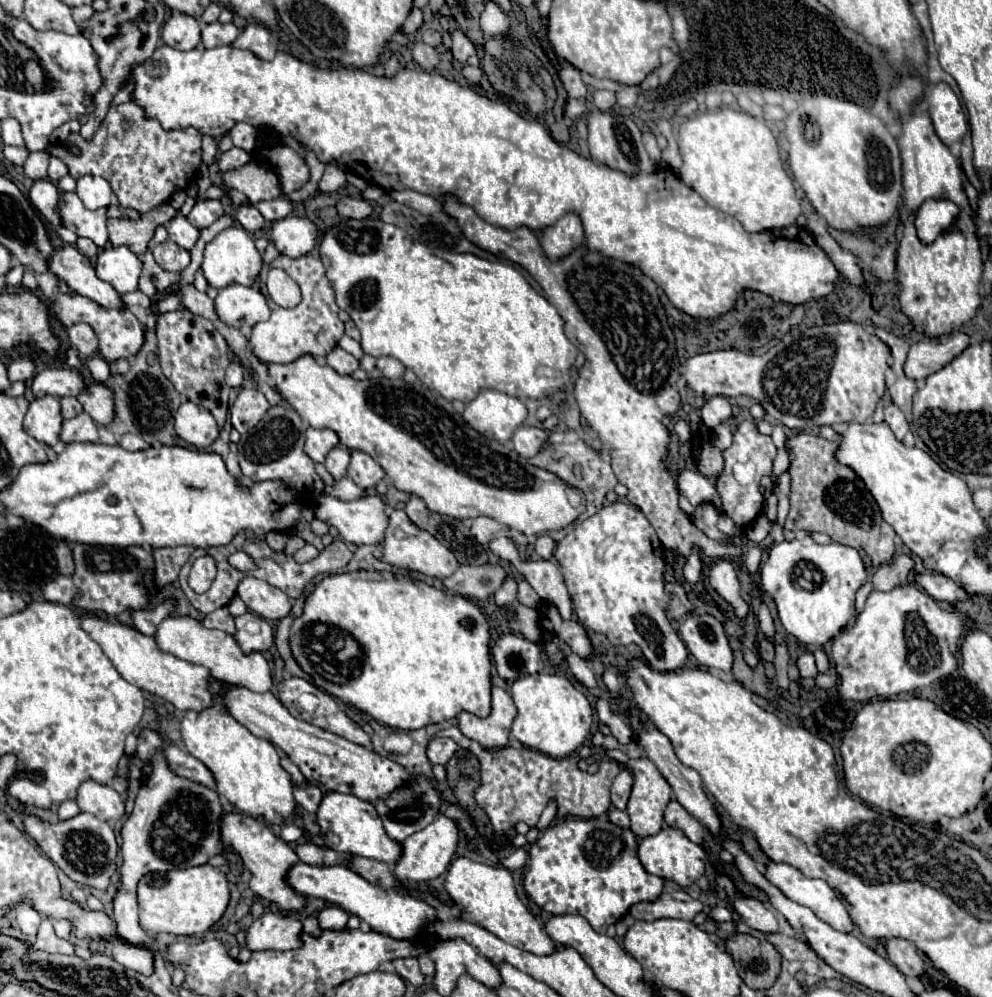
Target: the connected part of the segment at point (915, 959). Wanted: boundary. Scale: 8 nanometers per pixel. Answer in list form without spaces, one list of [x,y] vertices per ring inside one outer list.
[[[888,939],[886,953],[900,973],[910,975],[910,977],[920,977],[924,973],[924,953],[918,951],[910,941]]]

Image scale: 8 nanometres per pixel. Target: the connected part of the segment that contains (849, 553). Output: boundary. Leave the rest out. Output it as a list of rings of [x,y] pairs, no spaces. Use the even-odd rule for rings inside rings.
[[[802,533],[792,541],[776,543],[770,549],[768,559],[760,571],[762,593],[766,593],[776,603],[778,619],[782,621],[784,629],[792,633],[804,645],[824,645],[848,625],[848,621],[852,619],[854,595],[862,587],[864,581],[866,581],[866,569],[856,549],[840,545],[840,543],[818,545],[808,533]]]

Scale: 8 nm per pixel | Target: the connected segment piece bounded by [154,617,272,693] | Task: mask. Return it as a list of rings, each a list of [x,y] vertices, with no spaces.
[[[166,617],[158,625],[154,639],[162,651],[172,653],[178,659],[184,659],[188,663],[208,667],[210,673],[216,675],[220,681],[226,681],[230,685],[242,685],[242,687],[248,687],[250,691],[256,691],[256,693],[266,693],[272,689],[272,675],[270,675],[270,667],[268,667],[266,657],[256,651],[242,653],[236,639],[224,631],[206,629],[202,623],[198,623],[190,617],[180,617],[180,619]]]

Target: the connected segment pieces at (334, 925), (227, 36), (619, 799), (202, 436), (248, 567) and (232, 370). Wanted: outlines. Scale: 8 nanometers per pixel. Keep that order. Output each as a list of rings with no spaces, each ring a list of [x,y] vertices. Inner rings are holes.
[[[324,907],[318,915],[318,923],[322,929],[344,929],[348,921],[348,913],[340,907]]]
[[[210,23],[204,25],[202,29],[202,45],[206,49],[214,49],[214,47],[222,47],[222,45],[232,45],[234,39],[238,37],[238,29],[234,27],[234,23]]]
[[[622,769],[618,773],[618,777],[612,783],[612,805],[620,811],[626,811],[626,803],[630,797],[630,789],[632,789],[632,773],[628,769]]]
[[[182,403],[174,415],[174,421],[178,437],[198,449],[210,447],[218,437],[218,427],[212,413],[196,403]]]
[[[236,551],[228,557],[228,563],[240,571],[252,571],[252,567],[256,567],[256,563],[252,563],[252,557],[244,551]]]
[[[230,363],[228,369],[226,369],[226,383],[230,387],[238,387],[238,385],[242,385],[242,381],[244,381],[244,377],[242,377],[240,365],[238,363]]]

